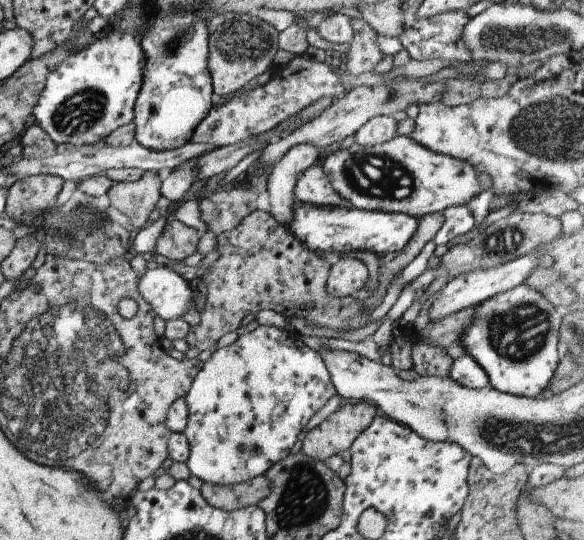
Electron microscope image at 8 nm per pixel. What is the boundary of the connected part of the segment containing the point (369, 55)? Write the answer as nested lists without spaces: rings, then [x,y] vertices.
[[[351,19],[354,36],[346,53],[346,72],[349,75],[369,73],[381,61],[384,54],[377,45],[376,31],[365,20]]]

